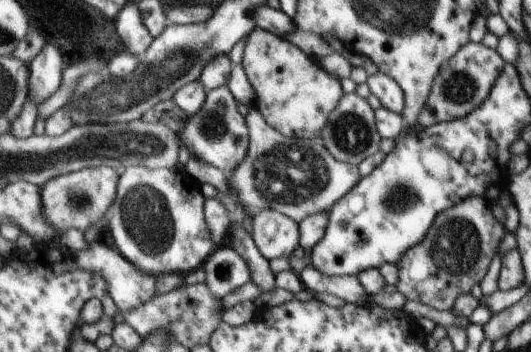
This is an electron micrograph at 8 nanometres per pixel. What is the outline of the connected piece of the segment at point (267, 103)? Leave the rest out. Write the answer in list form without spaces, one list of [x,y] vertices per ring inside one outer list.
[[[256,28],[247,36],[247,41],[243,50],[243,61],[246,76],[255,92],[255,108],[260,111],[264,120],[274,130],[289,139],[315,139],[321,136],[321,132],[327,123],[328,116],[342,98],[344,92],[340,85],[340,80],[326,72],[316,59],[304,54],[300,48],[292,44],[289,40],[278,38],[268,31]]]

